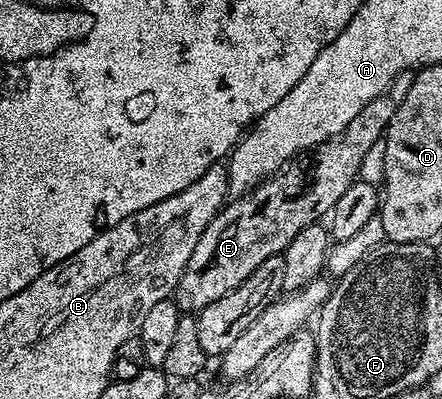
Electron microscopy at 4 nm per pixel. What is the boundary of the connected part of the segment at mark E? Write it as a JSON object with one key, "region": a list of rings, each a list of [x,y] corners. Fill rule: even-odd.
{"region":[[[414,74],[396,75],[388,88],[378,93],[378,97],[374,97],[374,101],[370,101],[370,105],[366,105],[366,109],[362,109],[362,113],[358,113],[358,117],[354,117],[350,125],[346,125],[343,133],[322,141],[307,153],[297,154],[296,158],[288,160],[283,169],[252,188],[247,195],[233,198],[221,207],[212,223],[206,225],[202,237],[198,237],[198,245],[194,245],[194,253],[190,253],[190,261],[174,292],[181,312],[198,313],[206,305],[218,301],[218,297],[226,297],[226,293],[238,289],[238,285],[242,285],[242,281],[246,281],[246,277],[250,277],[250,273],[254,273],[254,269],[258,269],[258,265],[262,265],[266,257],[283,255],[290,241],[294,241],[294,237],[298,237],[298,233],[302,233],[306,225],[321,222],[331,212],[332,207],[338,205],[338,197],[342,197],[342,193],[346,193],[346,189],[360,179],[366,153],[370,153],[374,141],[384,138],[384,130],[390,125],[394,113],[398,113],[398,105],[402,105],[410,85],[414,85]]]}

